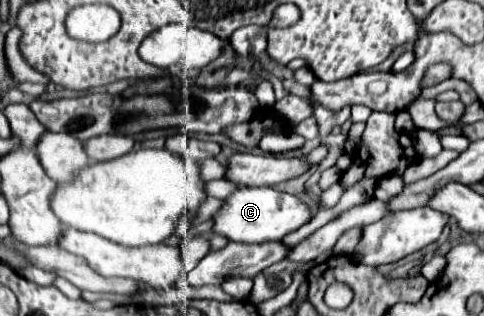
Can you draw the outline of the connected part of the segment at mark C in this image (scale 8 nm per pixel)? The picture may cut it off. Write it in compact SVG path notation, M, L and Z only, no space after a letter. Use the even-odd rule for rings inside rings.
M244 187L232 193L224 207L214 215L212 231L228 237L230 241L242 243L266 243L266 241L282 241L292 231L300 229L312 219L312 209L300 197L276 191L272 187Z

